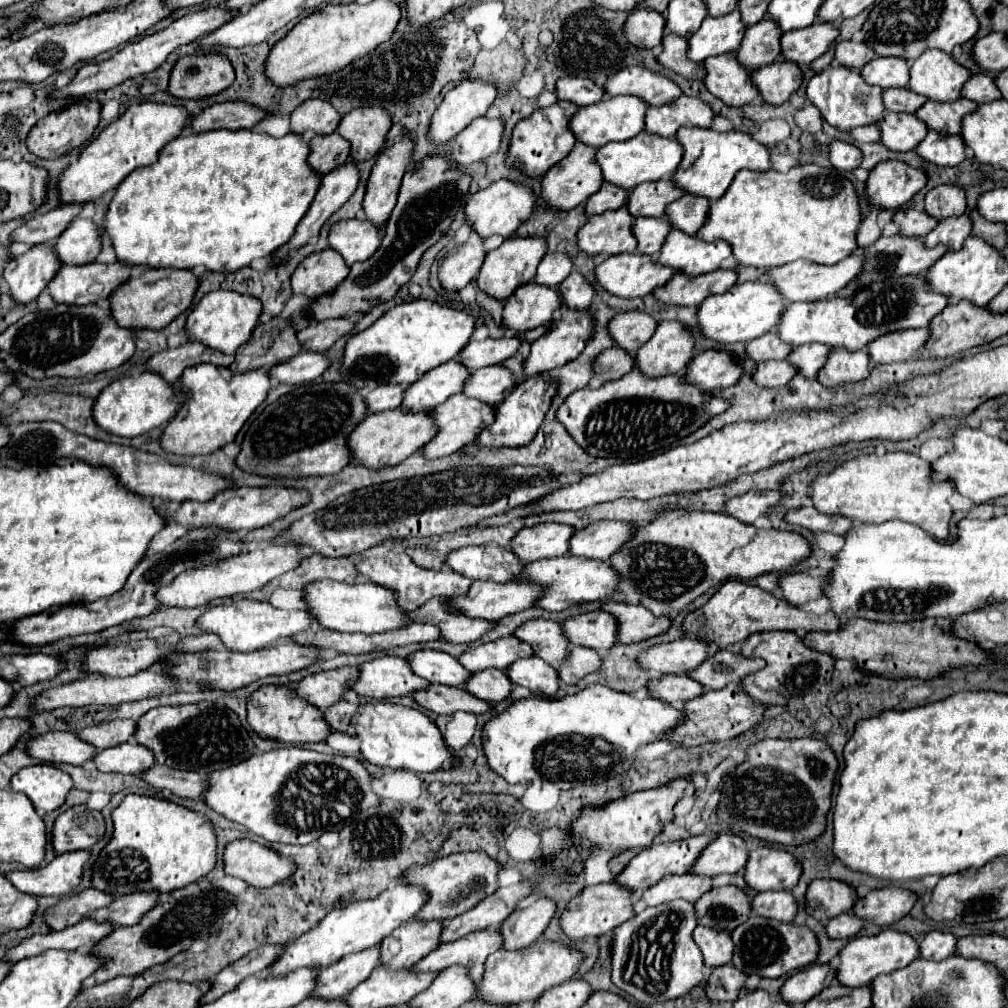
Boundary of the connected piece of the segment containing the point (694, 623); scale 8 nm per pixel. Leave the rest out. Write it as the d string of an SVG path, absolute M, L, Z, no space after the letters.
M733 579L725 581L703 607L691 611L685 617L683 627L691 637L715 643L719 649L723 649L729 643L739 643L757 631L835 631L835 627L839 627L839 617L835 613L815 615L811 611L803 611L783 601L783 597L775 597L769 591Z

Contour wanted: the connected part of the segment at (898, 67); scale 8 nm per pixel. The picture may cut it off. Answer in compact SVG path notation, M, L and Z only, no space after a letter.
M877 57L861 69L865 83L877 85L881 89L907 87L909 83L909 63L897 57Z

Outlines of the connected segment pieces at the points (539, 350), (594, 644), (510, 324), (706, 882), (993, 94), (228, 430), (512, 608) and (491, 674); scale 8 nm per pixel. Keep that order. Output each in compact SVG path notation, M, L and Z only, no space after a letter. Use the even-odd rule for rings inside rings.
M561 307L561 311L563 311L563 319L553 323L553 327L549 329L547 335L543 335L543 337L539 337L537 341L531 343L529 355L527 355L527 359L523 359L523 371L525 371L527 377L549 373L551 369L557 369L563 363L575 359L583 351L585 343L589 341L591 331L593 331L591 317L585 311L571 311L567 307Z
M605 611L571 617L563 623L563 631L573 645L589 647L601 653L609 651L615 643L619 643L619 621Z
M527 283L505 301L503 327L517 333L531 331L547 323L557 307L561 307L561 299L555 289Z
M671 875L643 891L641 901L645 901L647 907L655 907L659 903L669 903L675 899L687 899L689 903L695 903L707 889L711 889L711 879L701 875Z
M985 73L973 75L967 81L967 87L963 87L963 95L961 97L963 99L969 99L969 101L975 101L977 105L991 103L995 99L1001 99L999 89L993 83L993 77L991 75L985 75Z
M203 363L187 367L187 371L183 371L179 389L189 395L183 403L183 407L187 407L187 413L179 413L169 421L169 425L161 433L161 447L165 453L175 455L207 455L231 443L243 423L257 409L257 405L263 403L269 391L269 375L265 371L231 373L225 367Z
M473 581L469 593L465 597L451 599L451 603L467 617L495 621L519 613L523 609L535 607L543 591L545 587L539 587L531 581Z
M487 669L473 673L473 677L467 681L467 691L471 691L475 697L483 701L499 703L509 697L509 693L513 691L513 683L505 671Z

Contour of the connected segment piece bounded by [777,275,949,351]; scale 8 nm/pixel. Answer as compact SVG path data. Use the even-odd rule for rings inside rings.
M905 275L899 279L887 279L873 283L853 297L833 297L811 303L785 305L777 335L781 341L799 347L807 343L823 343L827 347L841 347L847 351L859 351L879 335L915 327L927 327L929 321L943 311L949 303L947 297L935 295L927 289L923 275Z

